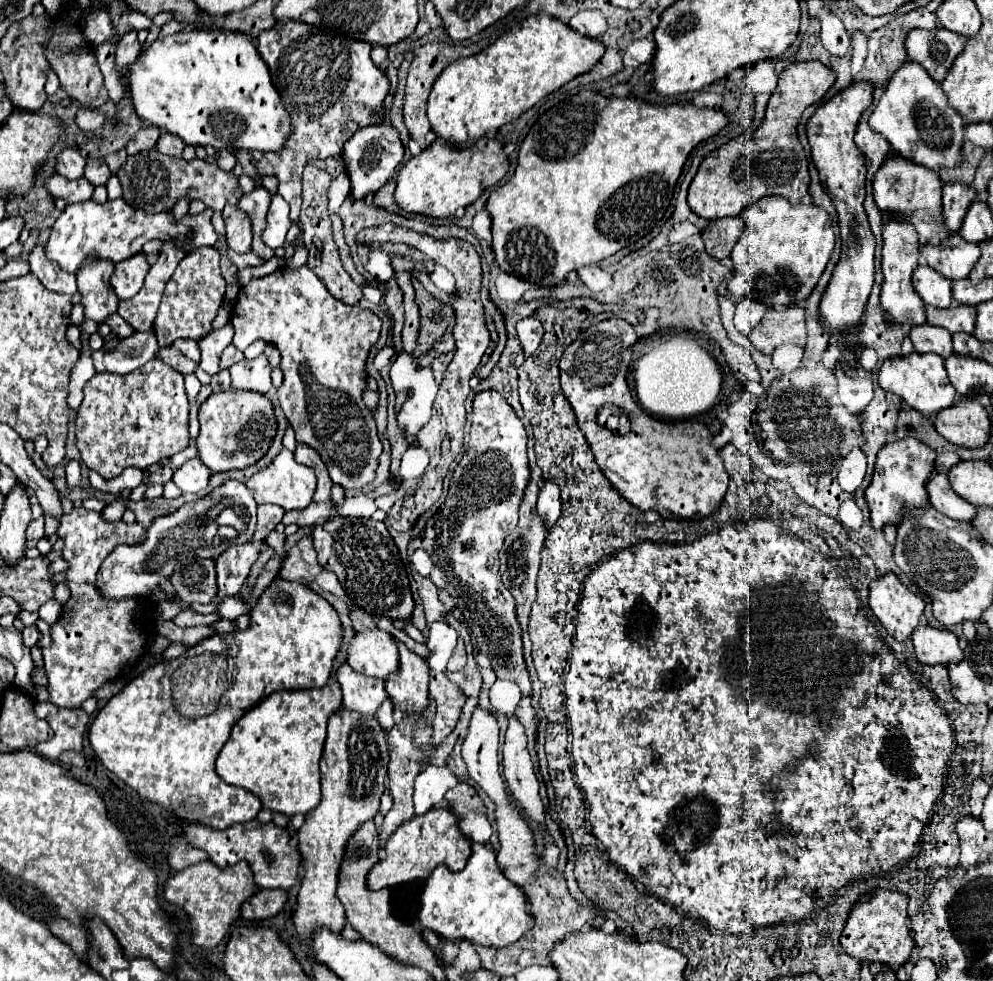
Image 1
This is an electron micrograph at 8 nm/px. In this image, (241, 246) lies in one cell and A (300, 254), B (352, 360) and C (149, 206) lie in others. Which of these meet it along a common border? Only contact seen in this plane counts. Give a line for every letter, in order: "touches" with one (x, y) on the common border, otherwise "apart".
A: apart
B: apart
C: touches (228, 204)

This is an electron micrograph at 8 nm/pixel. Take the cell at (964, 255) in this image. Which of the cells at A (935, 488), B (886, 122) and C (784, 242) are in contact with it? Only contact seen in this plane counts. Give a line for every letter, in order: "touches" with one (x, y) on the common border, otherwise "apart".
A: apart
B: apart
C: apart

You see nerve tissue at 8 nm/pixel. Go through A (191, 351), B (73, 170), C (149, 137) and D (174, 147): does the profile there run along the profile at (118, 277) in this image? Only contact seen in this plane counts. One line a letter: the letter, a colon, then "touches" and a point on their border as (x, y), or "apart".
A: apart
B: apart
C: apart
D: apart

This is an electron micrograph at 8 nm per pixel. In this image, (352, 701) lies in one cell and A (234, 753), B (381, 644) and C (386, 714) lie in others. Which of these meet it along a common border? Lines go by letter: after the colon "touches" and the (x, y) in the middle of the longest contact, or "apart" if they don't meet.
A: touches (340, 690)
B: touches (364, 673)
C: touches (380, 705)

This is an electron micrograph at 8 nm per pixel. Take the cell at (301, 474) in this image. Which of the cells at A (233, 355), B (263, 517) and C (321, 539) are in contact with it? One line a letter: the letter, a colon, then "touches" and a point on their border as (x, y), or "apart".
A: apart
B: touches (273, 504)
C: apart

